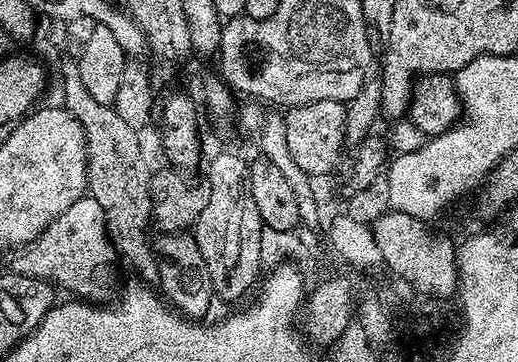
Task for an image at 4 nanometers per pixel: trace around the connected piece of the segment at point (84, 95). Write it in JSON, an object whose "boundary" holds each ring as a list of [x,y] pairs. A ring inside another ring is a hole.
{"boundary":[[[69,63],[63,77],[64,108],[78,121],[84,130],[87,143],[87,191],[99,202],[104,211],[107,229],[116,252],[131,265],[139,275],[142,284],[160,286],[160,269],[150,239],[149,227],[153,218],[152,200],[149,199],[149,179],[152,168],[149,167],[140,132],[122,121],[114,106],[97,102],[81,81],[79,68]]]}

